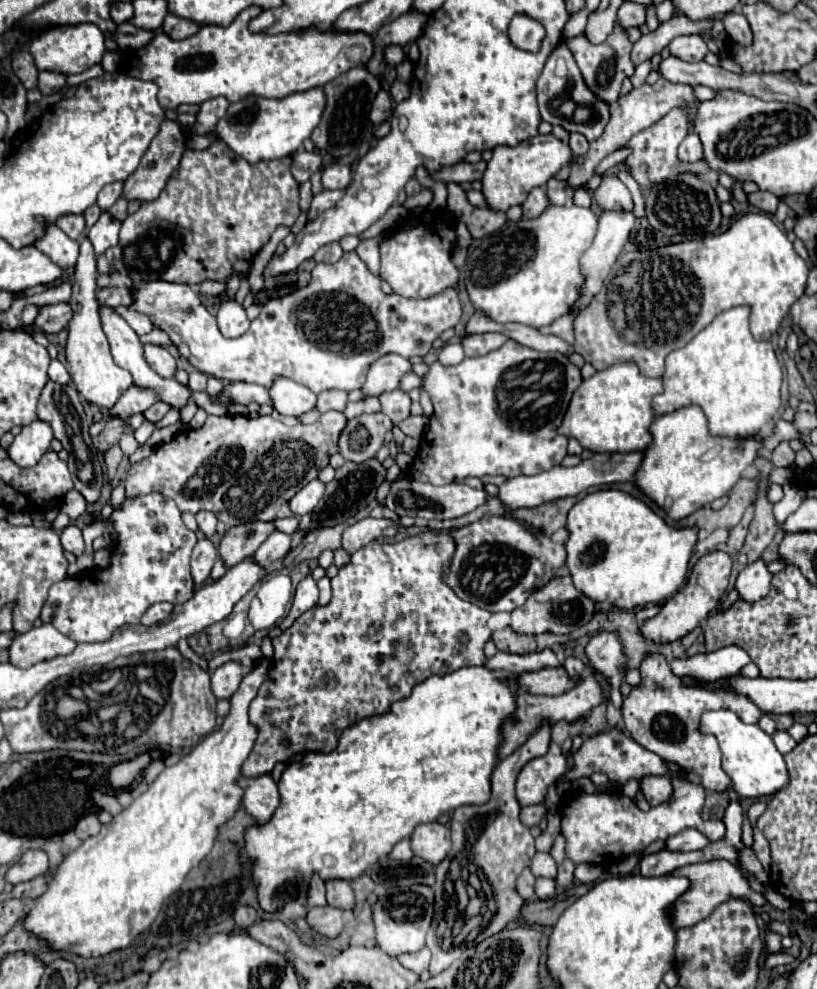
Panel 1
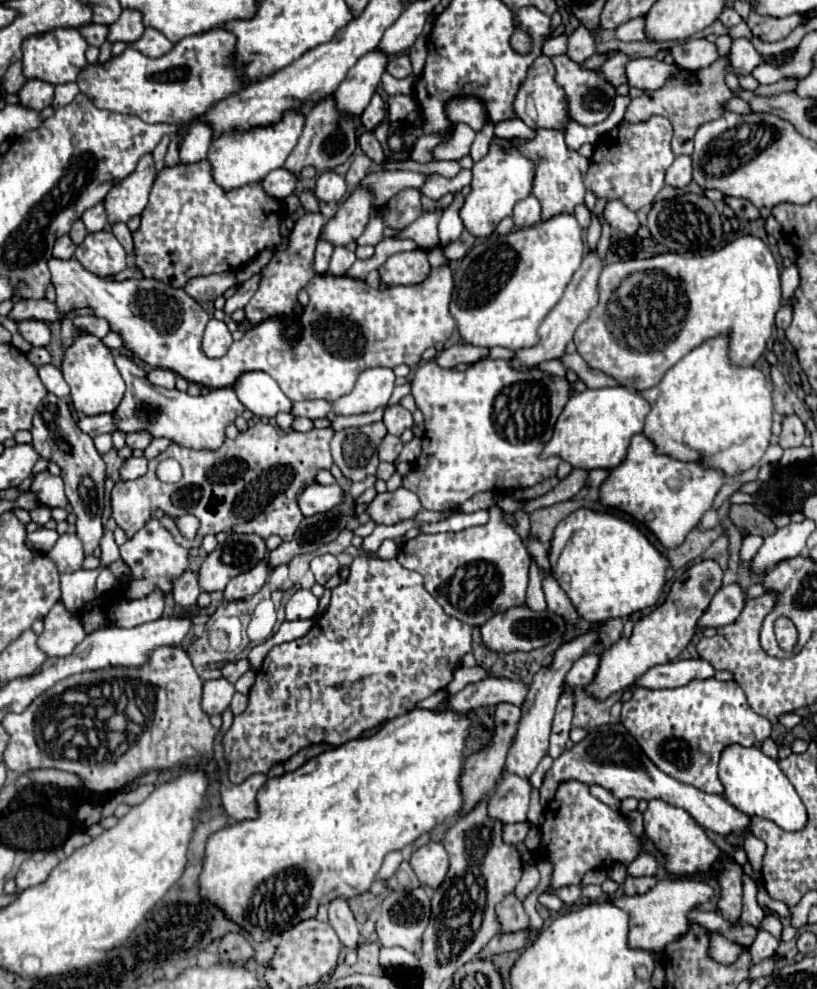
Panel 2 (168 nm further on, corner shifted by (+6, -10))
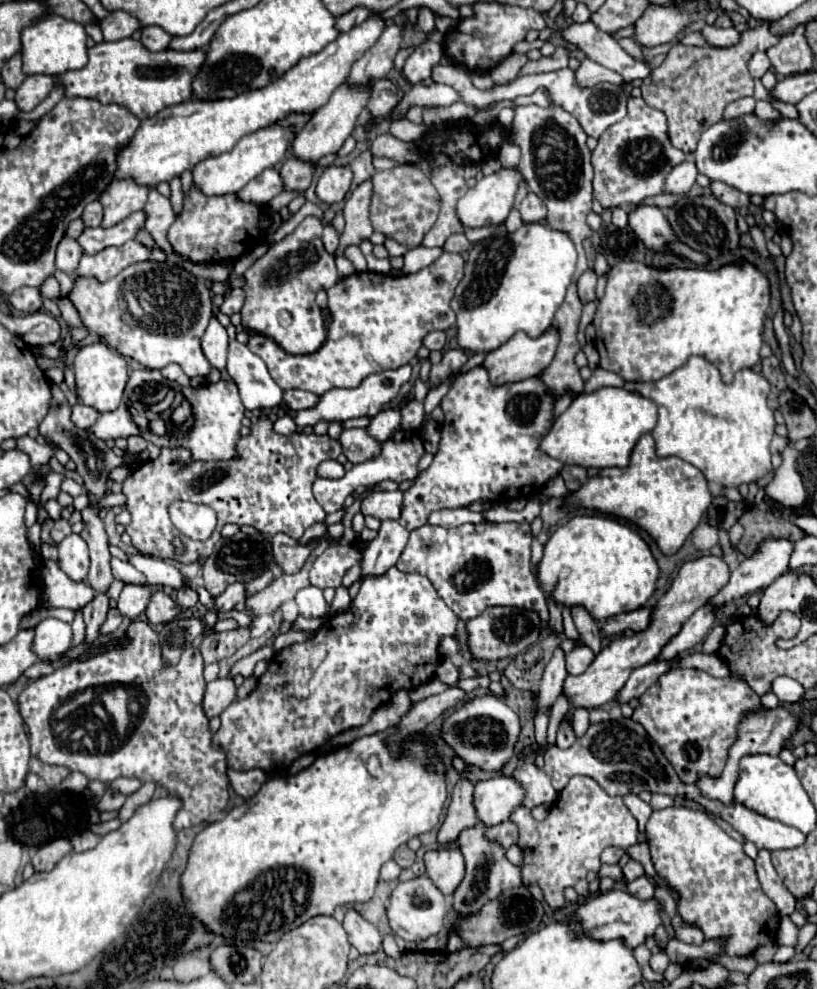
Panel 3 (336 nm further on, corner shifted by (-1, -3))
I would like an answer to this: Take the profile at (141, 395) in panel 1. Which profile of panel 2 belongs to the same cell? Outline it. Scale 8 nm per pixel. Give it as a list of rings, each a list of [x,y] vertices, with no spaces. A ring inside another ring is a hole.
[[[108,413],[94,415],[94,417],[80,417],[78,427],[90,437],[96,437],[102,433],[114,433],[114,429],[116,429],[112,423],[112,415],[108,415]]]

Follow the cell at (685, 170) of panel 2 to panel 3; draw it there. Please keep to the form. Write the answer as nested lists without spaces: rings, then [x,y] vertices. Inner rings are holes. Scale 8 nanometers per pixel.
[[[685,160],[681,164],[677,164],[665,182],[665,192],[669,194],[687,194],[689,188],[695,184],[697,178],[697,168],[691,160]]]

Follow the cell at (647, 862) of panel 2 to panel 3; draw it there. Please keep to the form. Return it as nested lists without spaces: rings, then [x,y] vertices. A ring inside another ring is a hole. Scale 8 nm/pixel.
[[[629,860],[629,862],[623,866],[623,874],[625,874],[627,882],[629,882],[629,880],[635,880],[635,878],[643,876],[643,874],[645,874],[645,870],[643,870],[643,864],[641,864],[641,862]]]

